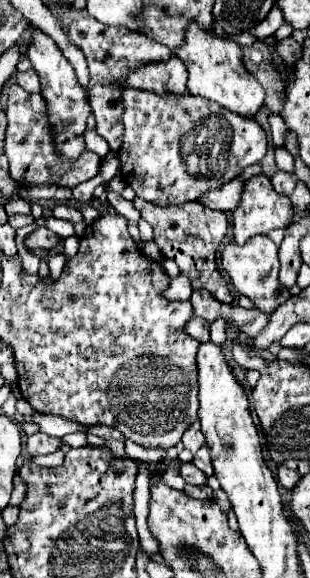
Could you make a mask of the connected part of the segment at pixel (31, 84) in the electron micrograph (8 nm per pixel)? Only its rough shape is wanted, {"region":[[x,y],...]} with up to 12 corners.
{"region":[[34,70],[16,72],[16,84],[26,92],[40,92],[40,78]]}

